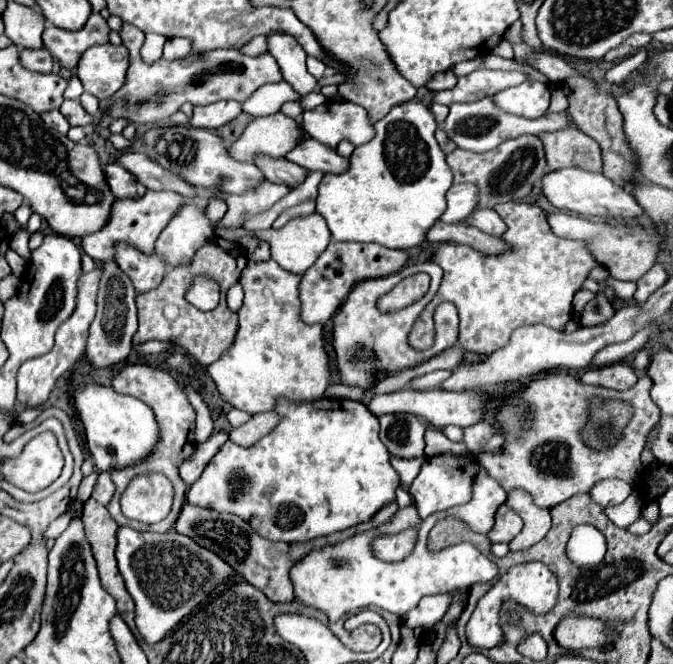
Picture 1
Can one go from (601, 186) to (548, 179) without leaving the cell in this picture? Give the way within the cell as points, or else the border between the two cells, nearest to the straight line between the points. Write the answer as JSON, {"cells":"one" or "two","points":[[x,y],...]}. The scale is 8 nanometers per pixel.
{"cells":"one","points":[[575,189]]}

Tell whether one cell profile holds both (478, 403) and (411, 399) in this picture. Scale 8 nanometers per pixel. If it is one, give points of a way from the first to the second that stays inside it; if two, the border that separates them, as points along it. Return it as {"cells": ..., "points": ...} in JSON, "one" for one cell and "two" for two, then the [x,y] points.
{"cells":"one","points":[[410,404]]}

